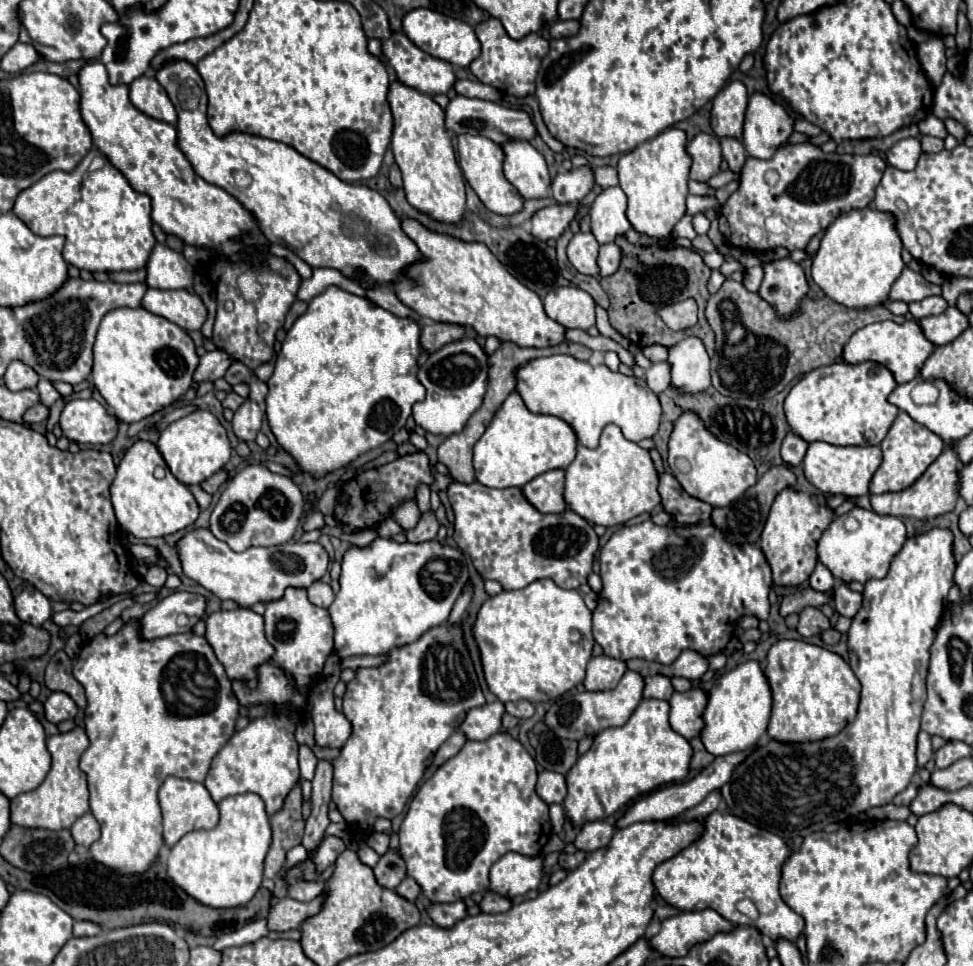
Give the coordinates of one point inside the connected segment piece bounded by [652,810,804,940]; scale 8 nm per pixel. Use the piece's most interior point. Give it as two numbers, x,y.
733,859

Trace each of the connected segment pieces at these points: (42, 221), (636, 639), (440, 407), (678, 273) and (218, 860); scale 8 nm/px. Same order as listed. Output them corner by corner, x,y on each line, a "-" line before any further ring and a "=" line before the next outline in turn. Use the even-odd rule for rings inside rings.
96,148
90,150
90,154
76,166
72,172
50,172
44,178
40,178
30,188
22,190
16,196
12,212
34,232
40,236
48,234
62,234
66,236
66,248
64,248
64,260
80,270
90,272
110,272
110,270
138,270
144,268
150,252
156,244
152,234
152,220
150,220
150,198
146,194
134,192
128,184
128,180
108,162
102,162
102,168
90,170
92,160
100,156
=
652,520
634,524
634,526
622,526
618,528
610,540
602,546
600,550
600,578
602,578
602,590
598,594
598,604
596,610
592,612
592,632
594,640
604,648
604,654
616,660
630,660
630,658
646,658
646,660
656,660
660,664
670,666
682,650
696,650
702,656
712,656
724,652
726,644
734,636
736,622
742,616
756,616
760,620
768,618
770,612
770,602
768,602
768,592
772,586
772,570
770,564
764,556
764,552
756,544
732,544
726,540
720,528
712,526
710,522
698,522
694,526
656,526
=
474,338
450,342
428,356
428,360
420,366
418,380
426,386
426,398
416,402
412,408
416,424
432,434
456,434
480,408
488,386
488,354
=
624,234
616,238
616,244
622,250
620,268
612,276
606,276
600,280
604,292
610,298
610,308
608,308
610,324
620,334
624,334
634,344
638,344
640,348
650,346
650,344
674,346
676,342
680,342
688,336
698,336
704,342
706,350
710,354
714,354
714,332
704,318
706,300
710,296
706,290
706,282
708,282
712,270
702,262
702,256
684,246
662,248
656,244
650,244
650,246
630,244
-
684,298
694,298
698,302
700,318
698,318
696,326
674,332
662,322
662,318
656,314
656,310
660,310
672,302
680,302
=
258,794
224,798
218,802
218,810
220,822
212,830
190,832
170,848
166,870
176,886
192,894
198,902
212,908
234,908
252,900
260,888
264,858
272,842
272,828
264,800

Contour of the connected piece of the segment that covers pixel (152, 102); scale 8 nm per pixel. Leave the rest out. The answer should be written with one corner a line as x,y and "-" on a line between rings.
144,74
130,84
130,102
156,120
176,124
176,110
166,94
166,90
156,82
152,74

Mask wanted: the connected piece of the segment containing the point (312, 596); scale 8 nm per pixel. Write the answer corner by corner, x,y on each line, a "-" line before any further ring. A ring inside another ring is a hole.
320,580
308,588
308,600
320,608
328,608
332,604
332,598
334,598
332,588

